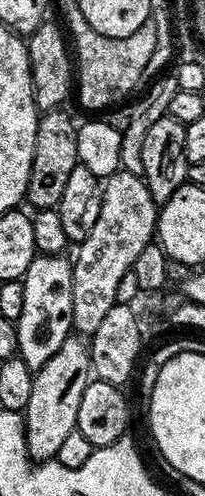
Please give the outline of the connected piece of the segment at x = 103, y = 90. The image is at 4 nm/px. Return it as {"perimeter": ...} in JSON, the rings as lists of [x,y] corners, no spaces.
{"perimeter":[[[76,22],[66,28],[74,28],[74,33],[70,35],[71,45],[74,47],[74,90],[80,94],[80,102],[88,110],[104,110],[107,106],[112,106],[115,102],[120,102],[136,85],[140,82],[140,77],[148,74],[150,56],[154,56],[156,47],[156,31],[151,25],[145,24],[125,38],[108,38],[102,40],[102,35],[94,28],[90,28],[88,22]]]}

